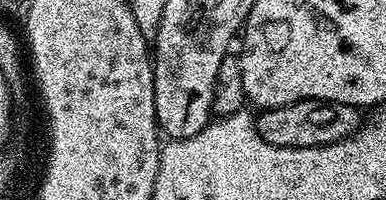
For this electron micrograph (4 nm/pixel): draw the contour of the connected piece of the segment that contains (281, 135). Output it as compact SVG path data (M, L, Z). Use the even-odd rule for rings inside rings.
M296 101L283 107L263 109L256 114L257 134L267 143L284 149L317 149L344 137L352 137L363 124L362 110L356 105L334 101Z

